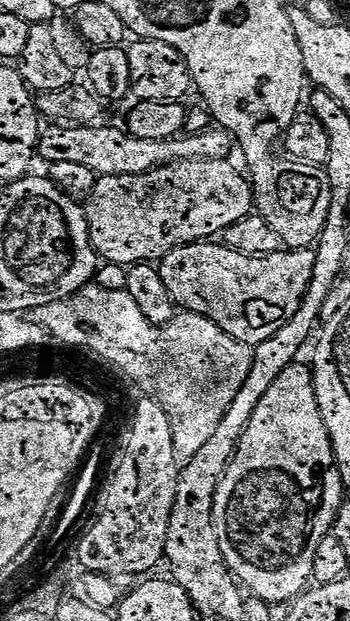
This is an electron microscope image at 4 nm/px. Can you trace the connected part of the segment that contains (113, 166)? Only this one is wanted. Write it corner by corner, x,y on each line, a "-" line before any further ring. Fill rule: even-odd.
56,124
53,130
45,129
40,136
38,147
39,157
45,158
48,164
71,160
74,164
86,164
96,175
110,176
137,176
139,173
148,173
159,166
171,162
194,160
231,159
234,154
234,139
231,134
219,128
204,130
201,134
192,134
189,138
177,136
170,140
138,140
138,136
129,134
123,129
111,130
101,124

